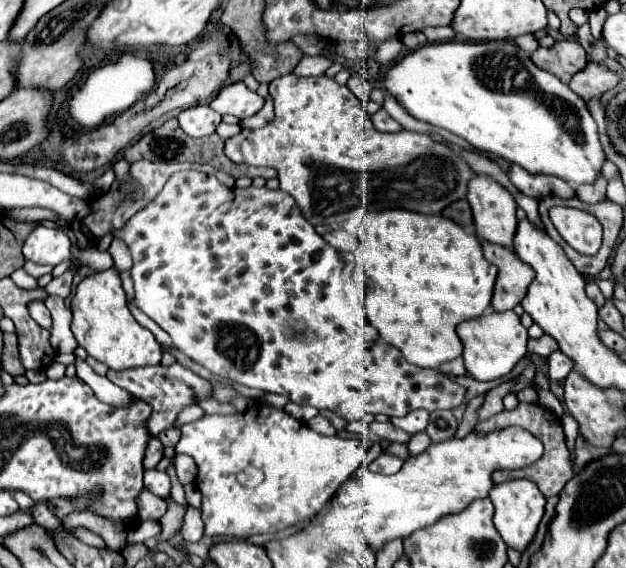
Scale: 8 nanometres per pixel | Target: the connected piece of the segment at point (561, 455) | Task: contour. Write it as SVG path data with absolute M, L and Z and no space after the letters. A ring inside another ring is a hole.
M518 403L516 409L512 411L502 411L486 421L480 421L476 423L474 431L476 435L488 435L496 429L502 429L502 427L510 427L510 425L518 425L518 427L524 427L528 429L532 435L536 435L540 441L544 441L544 457L540 457L534 465L528 465L528 467L522 467L522 469L496 469L492 473L492 479L494 483L502 483L506 479L516 479L516 477L522 477L522 479L532 479L544 497L552 497L552 495L558 495L562 491L562 487L574 477L574 471L572 471L572 465L570 465L570 453L568 453L568 447L566 447L566 437L564 437L564 429L562 429L562 423L560 423L560 417L556 413L552 413L550 409L538 405L538 403Z

